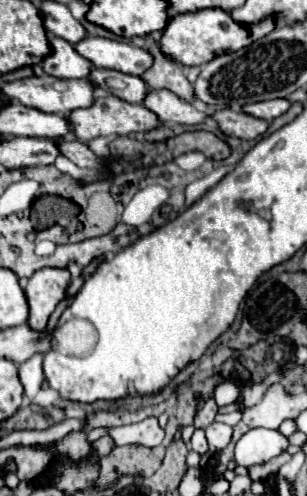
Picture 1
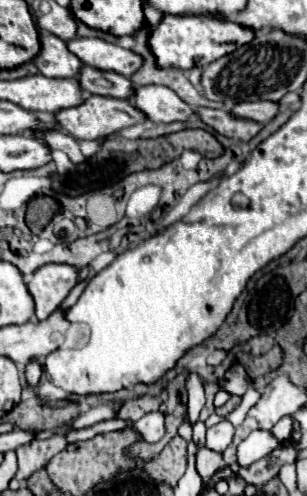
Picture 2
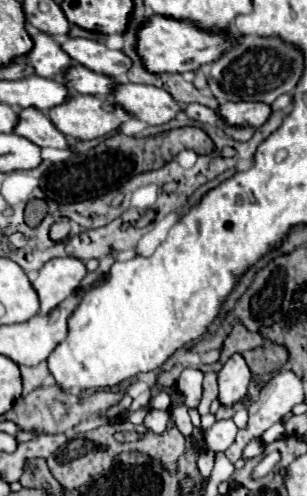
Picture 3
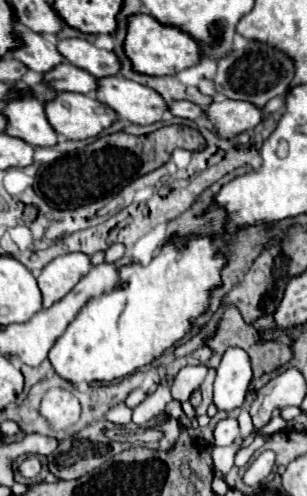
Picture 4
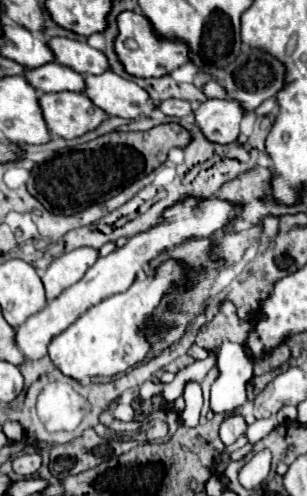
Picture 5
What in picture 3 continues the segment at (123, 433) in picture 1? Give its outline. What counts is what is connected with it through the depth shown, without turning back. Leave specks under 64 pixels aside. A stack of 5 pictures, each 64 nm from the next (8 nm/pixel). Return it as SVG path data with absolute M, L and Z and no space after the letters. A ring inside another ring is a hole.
M152 410L146 420L144 420L144 426L150 430L150 432L156 432L160 434L162 430L166 430L166 424L168 424L168 410Z

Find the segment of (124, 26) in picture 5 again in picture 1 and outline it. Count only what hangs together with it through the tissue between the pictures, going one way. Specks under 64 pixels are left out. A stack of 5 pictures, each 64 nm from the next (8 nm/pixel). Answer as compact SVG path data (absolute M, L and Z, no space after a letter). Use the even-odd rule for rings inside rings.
M208 8L208 10L198 10L192 14L178 14L168 20L168 24L162 30L160 36L160 52L174 62L182 66L200 66L204 62L210 62L216 56L236 52L244 46L250 46L254 40L266 36L274 28L274 18L266 18L258 24L238 24L230 18L220 8Z

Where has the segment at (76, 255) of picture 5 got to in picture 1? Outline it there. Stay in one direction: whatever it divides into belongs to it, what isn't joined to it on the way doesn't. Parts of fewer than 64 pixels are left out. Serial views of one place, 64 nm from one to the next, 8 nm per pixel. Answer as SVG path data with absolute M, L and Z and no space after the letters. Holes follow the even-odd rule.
M40 268L28 278L24 292L30 304L30 318L28 318L30 328L34 330L46 328L48 318L54 312L56 304L66 298L68 286L70 286L70 272L66 268Z

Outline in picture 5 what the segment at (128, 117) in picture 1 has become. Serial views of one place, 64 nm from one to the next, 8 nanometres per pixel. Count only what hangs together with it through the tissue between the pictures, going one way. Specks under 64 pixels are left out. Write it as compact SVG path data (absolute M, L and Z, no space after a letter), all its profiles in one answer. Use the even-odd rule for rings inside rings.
M80 92L40 94L38 100L52 136L78 138L106 118L106 114Z

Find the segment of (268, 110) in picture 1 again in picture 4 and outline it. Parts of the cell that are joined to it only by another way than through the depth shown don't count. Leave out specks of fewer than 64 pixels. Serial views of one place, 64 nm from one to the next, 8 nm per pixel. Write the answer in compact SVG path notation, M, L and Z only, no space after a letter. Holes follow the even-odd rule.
M242 100L212 102L204 110L204 114L212 122L216 134L226 140L236 138L238 134L242 134L248 128L254 128L262 118L260 108L256 108L254 104L242 102Z

